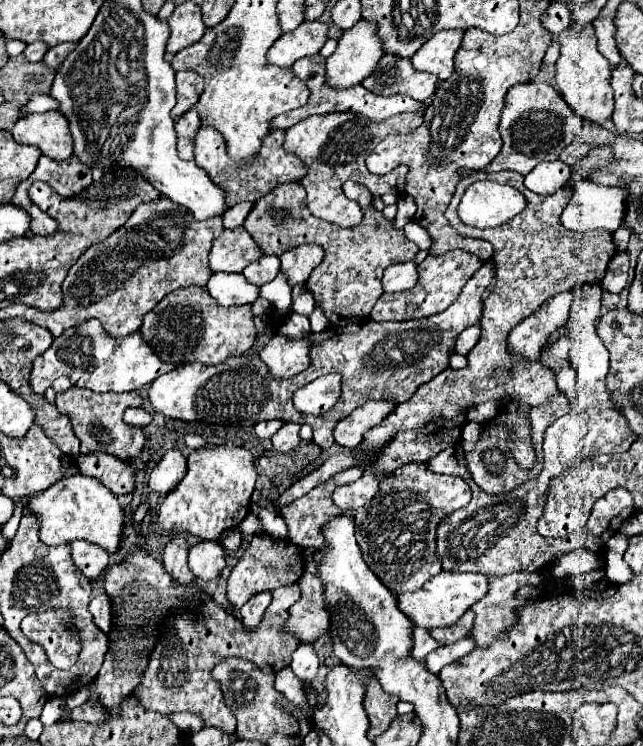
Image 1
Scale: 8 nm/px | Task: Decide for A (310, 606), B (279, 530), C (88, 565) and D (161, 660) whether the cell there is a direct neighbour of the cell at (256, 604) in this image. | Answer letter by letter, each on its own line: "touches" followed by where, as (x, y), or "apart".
A: apart
B: apart
C: apart
D: touches (261, 618)

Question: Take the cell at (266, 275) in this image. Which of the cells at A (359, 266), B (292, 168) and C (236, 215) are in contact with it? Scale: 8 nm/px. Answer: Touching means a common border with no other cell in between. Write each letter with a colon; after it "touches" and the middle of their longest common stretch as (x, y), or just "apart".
A: touches (271, 254)
B: apart
C: apart

